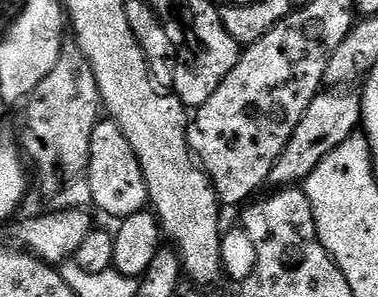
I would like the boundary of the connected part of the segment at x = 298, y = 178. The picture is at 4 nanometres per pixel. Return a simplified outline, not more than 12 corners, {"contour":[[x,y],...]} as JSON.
{"contour":[[319,93],[270,187],[293,188],[362,125],[361,94]]}

